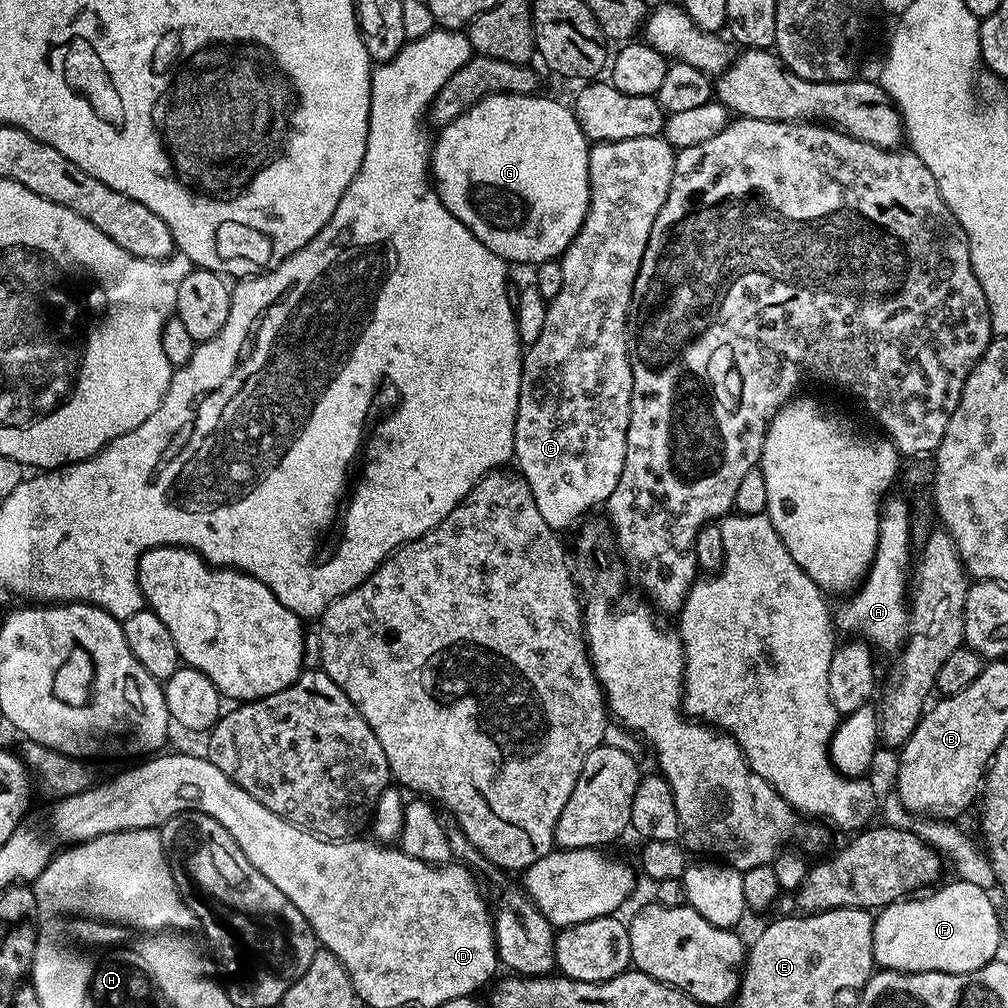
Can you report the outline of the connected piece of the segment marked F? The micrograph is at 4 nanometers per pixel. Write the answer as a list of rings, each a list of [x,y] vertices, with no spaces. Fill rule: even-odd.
[[[967,878],[939,888],[932,890],[937,892],[924,894],[929,896],[898,900],[875,917],[872,958],[881,969],[889,972],[966,974],[997,959],[1000,916],[992,905],[992,896],[971,885]]]

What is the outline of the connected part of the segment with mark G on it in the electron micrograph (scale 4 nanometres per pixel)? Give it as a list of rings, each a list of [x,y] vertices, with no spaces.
[[[494,93],[478,104],[470,106],[468,111],[461,114],[456,120],[450,122],[445,128],[439,129],[440,136],[430,148],[430,176],[434,181],[436,192],[440,201],[477,236],[494,254],[498,254],[505,262],[512,260],[516,264],[529,264],[535,266],[543,260],[555,260],[563,257],[564,251],[572,244],[572,239],[580,233],[582,222],[588,213],[588,150],[590,141],[576,121],[575,111],[548,96],[541,94],[524,95],[522,93]]]

